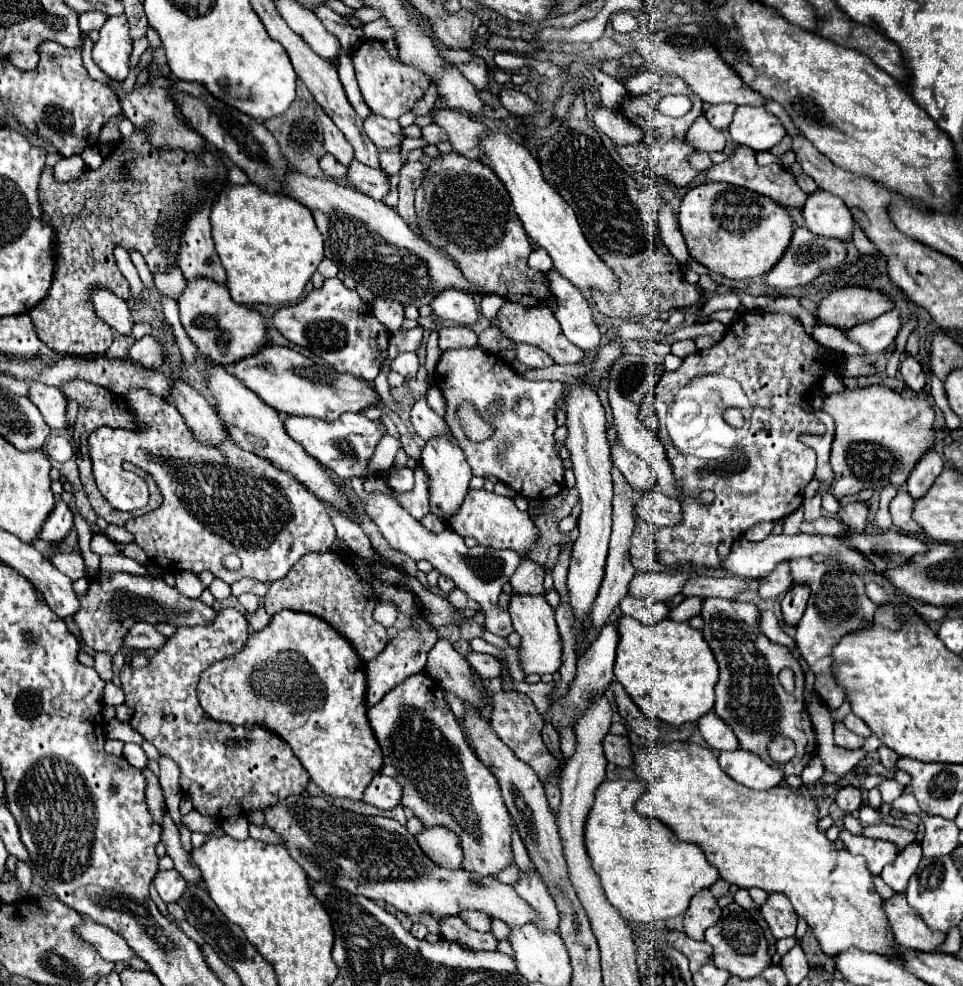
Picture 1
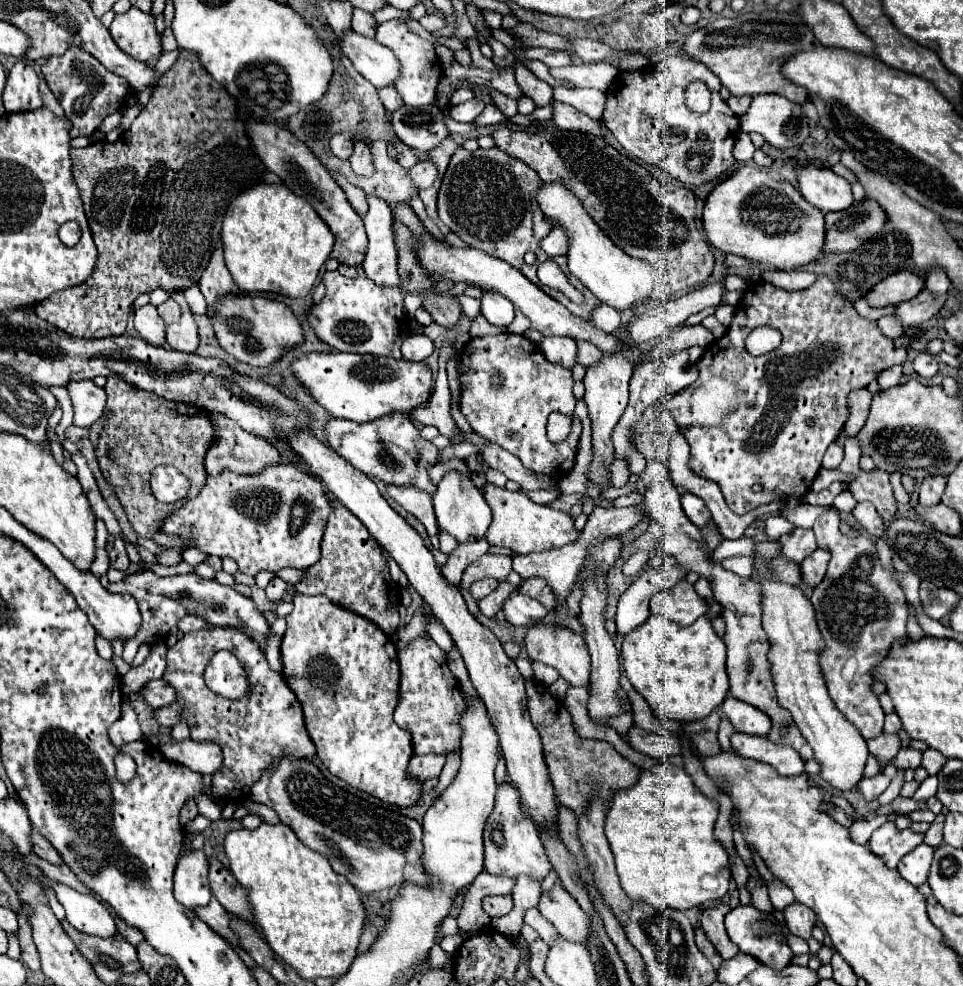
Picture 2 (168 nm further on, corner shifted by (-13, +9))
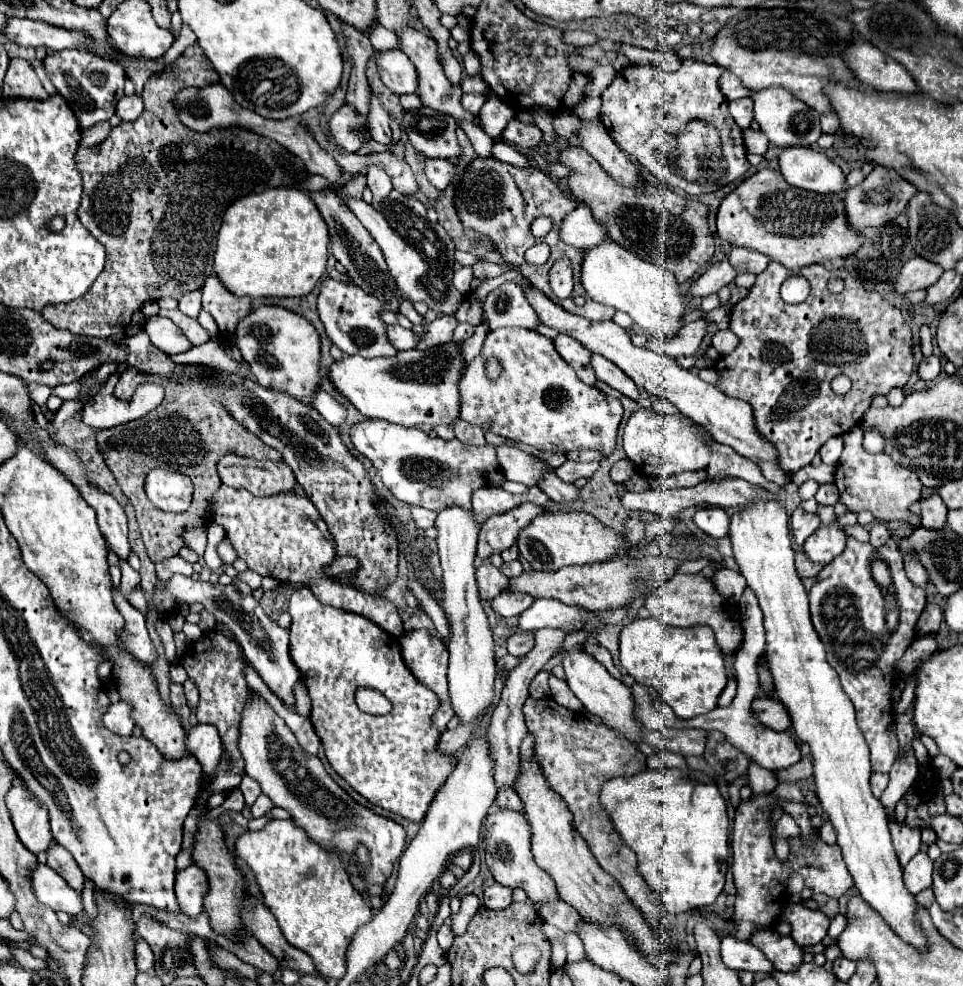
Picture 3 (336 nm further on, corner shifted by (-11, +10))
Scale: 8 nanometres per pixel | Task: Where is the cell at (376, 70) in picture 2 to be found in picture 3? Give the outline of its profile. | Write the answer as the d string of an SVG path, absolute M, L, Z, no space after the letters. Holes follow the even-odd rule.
M388 49L388 51L378 51L376 53L376 65L382 83L402 95L402 93L416 93L418 77L414 63L400 51L400 49Z

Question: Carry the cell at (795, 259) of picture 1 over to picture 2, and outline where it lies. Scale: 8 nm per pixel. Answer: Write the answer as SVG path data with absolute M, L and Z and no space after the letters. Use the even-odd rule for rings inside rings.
M864 198L860 204L854 202L848 212L828 212L824 254L856 250L868 238L872 238L886 222L888 216L884 208L868 198Z

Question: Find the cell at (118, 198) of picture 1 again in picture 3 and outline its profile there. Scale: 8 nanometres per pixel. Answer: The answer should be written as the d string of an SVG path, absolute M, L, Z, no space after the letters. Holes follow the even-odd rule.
M194 43L186 47L186 51L170 63L166 71L160 71L146 81L142 93L144 111L136 121L114 127L98 147L78 149L74 159L84 181L78 217L84 227L90 229L90 233L106 247L106 267L80 299L72 303L46 305L42 309L42 317L48 323L90 337L120 337L132 311L140 309L144 299L158 301L166 295L166 277L160 273L168 273L168 297L180 299L186 291L202 287L206 275L210 275L214 267L216 237L222 215L226 207L242 197L242 193L262 193L278 185L288 187L308 177L304 163L296 155L264 135L242 127L220 127L210 129L208 133L198 133L182 125L174 109L174 93L180 93L186 87L206 87L214 83L220 83L218 73L210 67L210 61L198 43Z

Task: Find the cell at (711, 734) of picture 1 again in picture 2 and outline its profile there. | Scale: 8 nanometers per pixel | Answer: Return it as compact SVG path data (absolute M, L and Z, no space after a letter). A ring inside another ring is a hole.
M726 698L722 704L722 712L728 716L728 720L734 724L736 730L746 732L746 734L756 734L756 736L768 736L772 724L770 718L760 712L758 708L752 708L750 704L744 704L742 700L736 698Z

